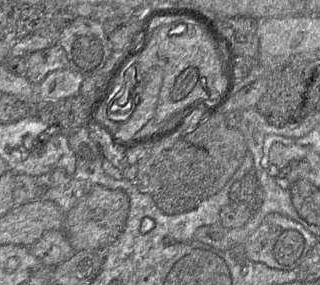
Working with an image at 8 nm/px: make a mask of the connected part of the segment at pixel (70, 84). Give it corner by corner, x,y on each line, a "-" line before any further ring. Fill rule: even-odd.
69,68
56,70
48,74
37,88
42,101
59,101
80,94
85,77

